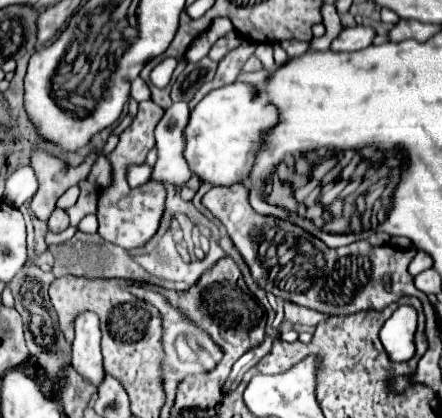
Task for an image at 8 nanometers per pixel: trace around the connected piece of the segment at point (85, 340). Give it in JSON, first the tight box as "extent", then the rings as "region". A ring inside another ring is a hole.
{"extent":[72,312,104,388],"region":[[[84,312],[76,318],[76,338],[72,344],[72,366],[84,382],[98,388],[104,378],[100,326],[94,312]]]}

